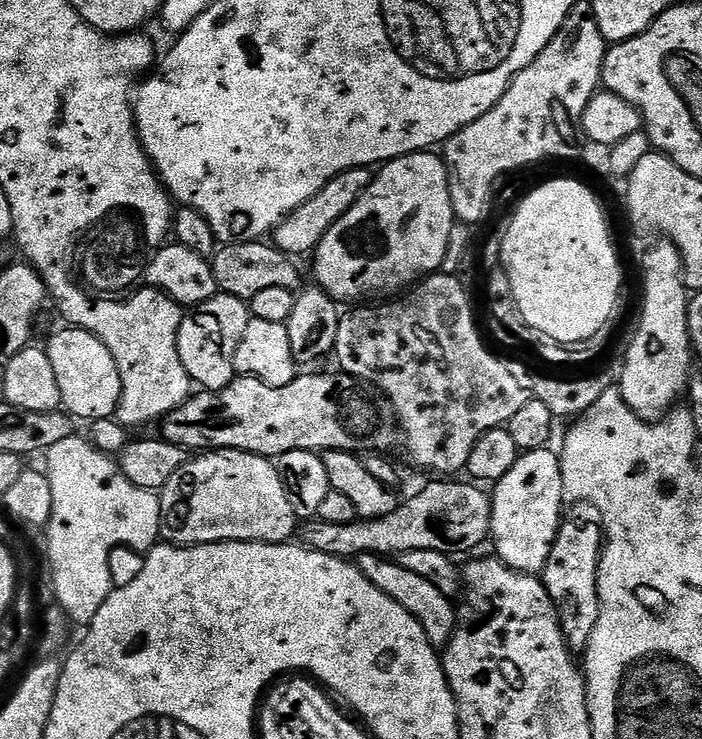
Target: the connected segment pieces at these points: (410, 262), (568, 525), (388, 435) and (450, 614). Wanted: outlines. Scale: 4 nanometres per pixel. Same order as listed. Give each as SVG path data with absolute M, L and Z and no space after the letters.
M429 150L394 158L379 165L362 198L358 198L358 202L354 202L354 206L350 206L350 210L346 210L346 214L342 214L342 218L326 230L326 238L322 238L314 253L315 283L328 293L329 298L344 306L356 306L399 293L415 285L421 278L435 273L443 265L455 223L457 218L450 202L448 168L443 155Z
M565 519L556 532L556 537L550 550L550 558L546 558L546 566L542 579L554 606L558 610L558 622L564 635L564 640L573 653L583 653L590 642L590 634L594 634L594 626L598 626L600 617L600 595L598 594L598 566L600 553L604 550L604 534L599 523L587 524L584 520Z
M328 372L317 376L300 374L290 386L281 388L242 376L221 392L197 391L185 404L178 406L178 410L164 417L163 439L185 450L229 448L269 458L290 450L388 454L398 444L396 411L388 397L367 382L350 382L347 375L335 375Z
M367 552L355 557L354 563L362 575L370 578L370 582L374 582L374 586L378 586L378 590L382 590L382 594L390 594L390 598L394 598L394 602L398 602L398 606L410 610L410 614L414 614L414 618L418 618L418 622L422 626L422 630L426 630L426 638L432 643L433 648L442 650L448 645L456 629L458 615L458 608L453 597L442 594L442 590L438 590L438 586L434 586L434 582L426 582L426 578L413 574L411 570L406 570L399 562L393 562L391 559L381 558Z

